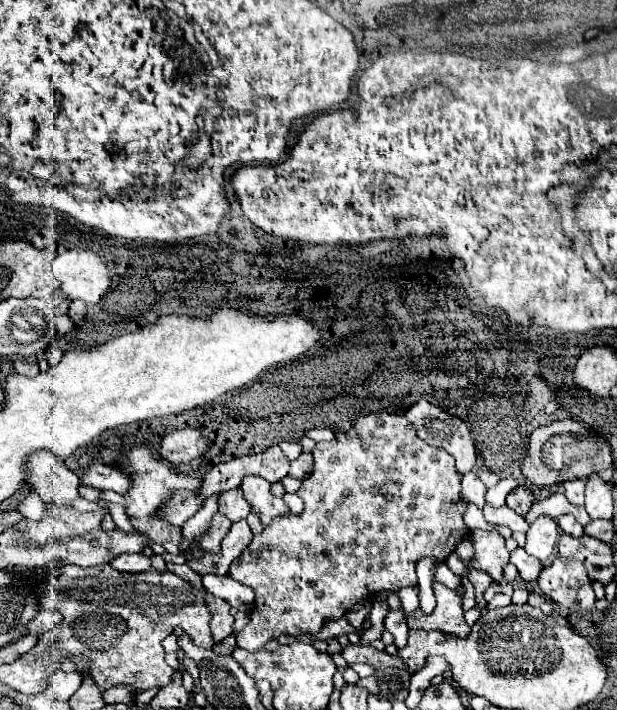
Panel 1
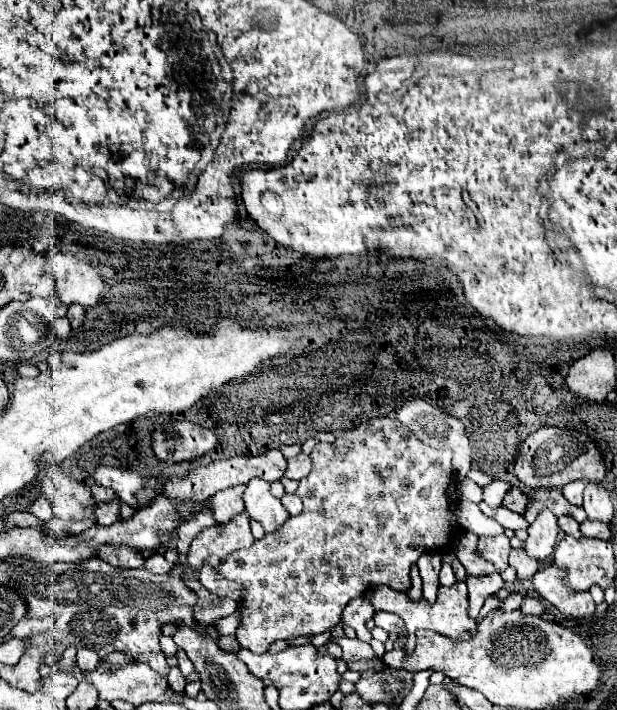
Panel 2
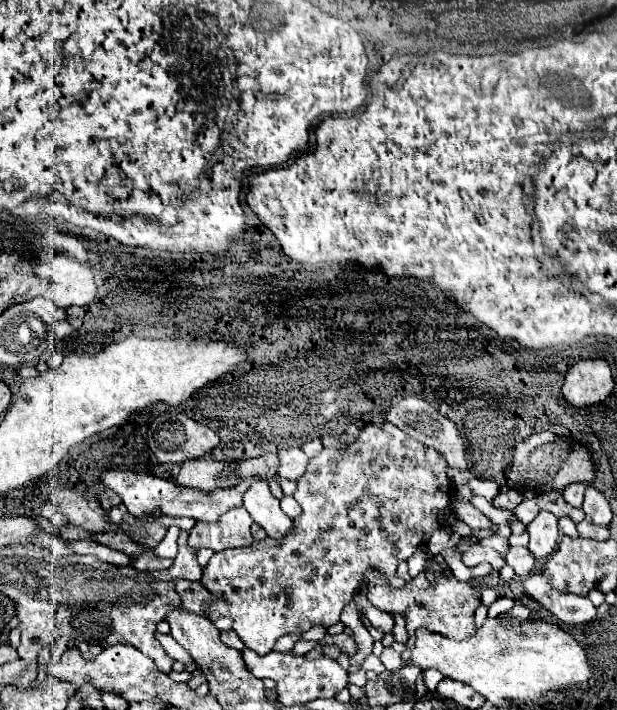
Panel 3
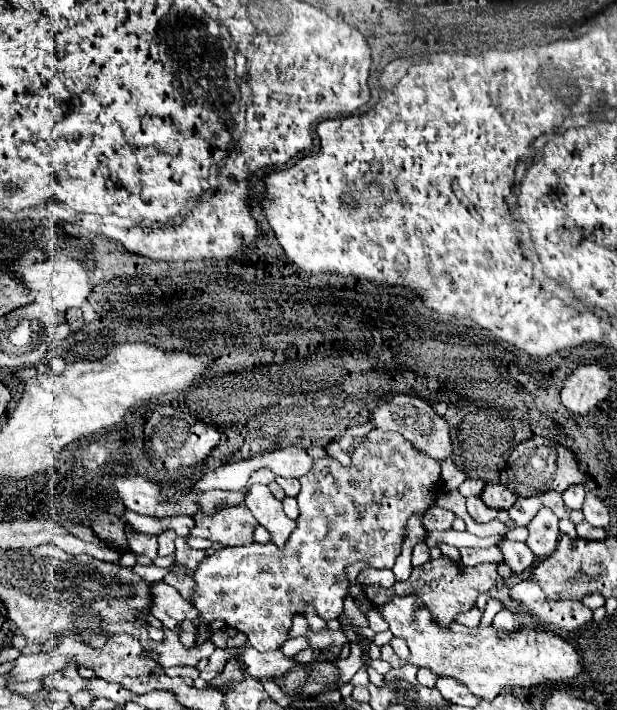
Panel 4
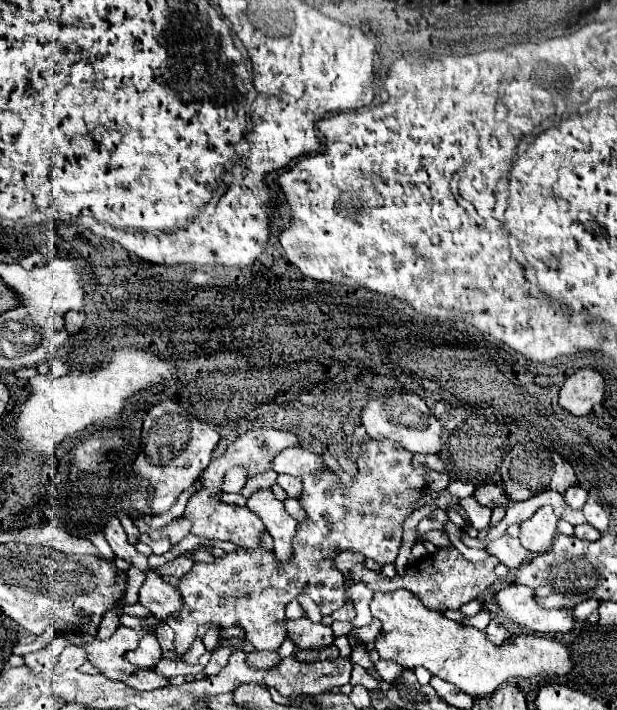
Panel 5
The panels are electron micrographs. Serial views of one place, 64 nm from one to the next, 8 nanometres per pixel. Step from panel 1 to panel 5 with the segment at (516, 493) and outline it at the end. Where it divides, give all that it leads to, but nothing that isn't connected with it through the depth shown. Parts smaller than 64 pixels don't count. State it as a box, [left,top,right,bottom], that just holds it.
[474,484,508,508]

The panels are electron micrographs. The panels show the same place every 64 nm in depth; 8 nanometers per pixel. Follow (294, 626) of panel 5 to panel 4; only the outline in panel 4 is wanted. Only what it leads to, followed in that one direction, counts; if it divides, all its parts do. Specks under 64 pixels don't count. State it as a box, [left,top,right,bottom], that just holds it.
[306,628,348,650]

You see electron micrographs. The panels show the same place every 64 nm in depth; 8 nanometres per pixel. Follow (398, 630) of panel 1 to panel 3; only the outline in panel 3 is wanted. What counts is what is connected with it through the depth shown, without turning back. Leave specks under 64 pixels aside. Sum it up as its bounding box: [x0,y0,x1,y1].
[354,588,392,632]

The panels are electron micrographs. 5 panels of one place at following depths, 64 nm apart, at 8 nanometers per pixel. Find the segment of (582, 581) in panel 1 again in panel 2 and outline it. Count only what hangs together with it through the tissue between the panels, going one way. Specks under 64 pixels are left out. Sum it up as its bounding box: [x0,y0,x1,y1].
[532,566,594,620]

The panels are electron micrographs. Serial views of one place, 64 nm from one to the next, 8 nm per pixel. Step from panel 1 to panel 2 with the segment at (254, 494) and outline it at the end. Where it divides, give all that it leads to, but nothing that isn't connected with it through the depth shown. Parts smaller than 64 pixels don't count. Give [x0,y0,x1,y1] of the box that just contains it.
[244,478,288,534]

